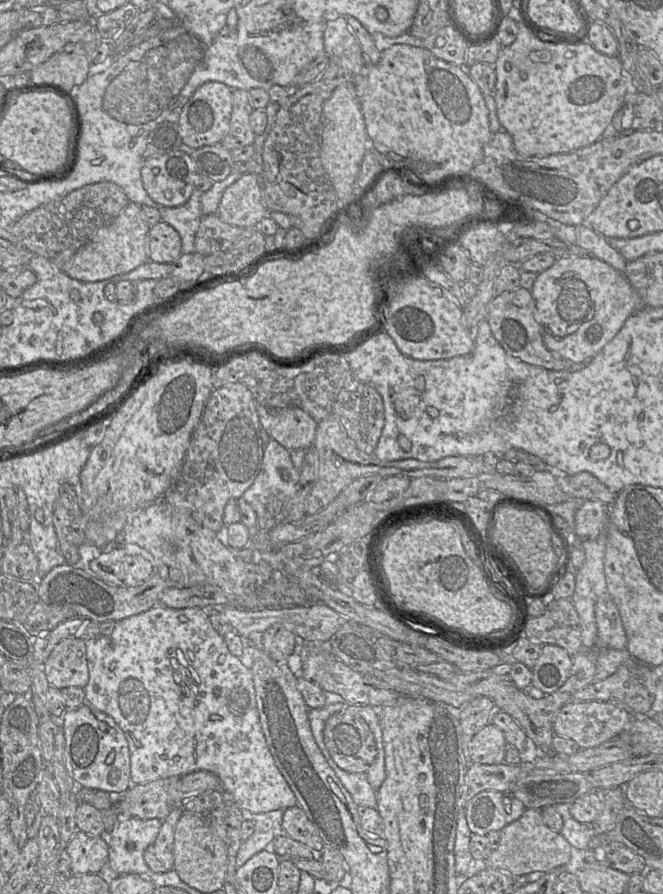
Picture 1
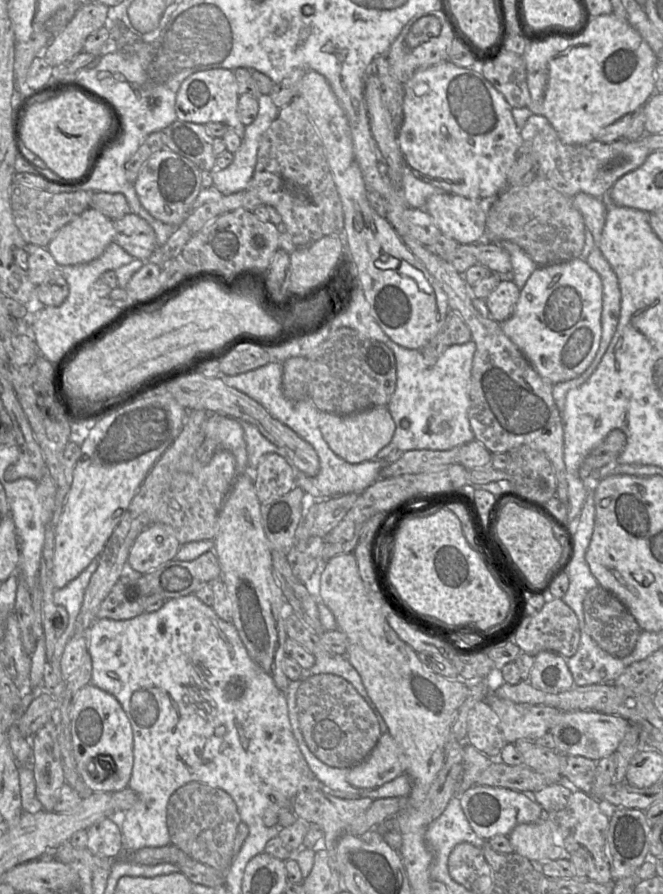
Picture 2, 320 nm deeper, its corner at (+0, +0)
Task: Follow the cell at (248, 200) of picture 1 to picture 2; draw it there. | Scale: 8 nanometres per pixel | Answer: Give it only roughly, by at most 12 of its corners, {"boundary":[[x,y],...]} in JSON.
{"boundary":[[198,71],[176,96],[177,120],[223,123],[241,138],[234,72]]}

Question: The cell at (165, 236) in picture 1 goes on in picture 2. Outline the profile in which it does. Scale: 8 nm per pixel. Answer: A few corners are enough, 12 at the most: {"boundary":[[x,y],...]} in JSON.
{"boundary":[[133,213],[113,221],[114,242],[134,259],[157,254],[149,223]]}

